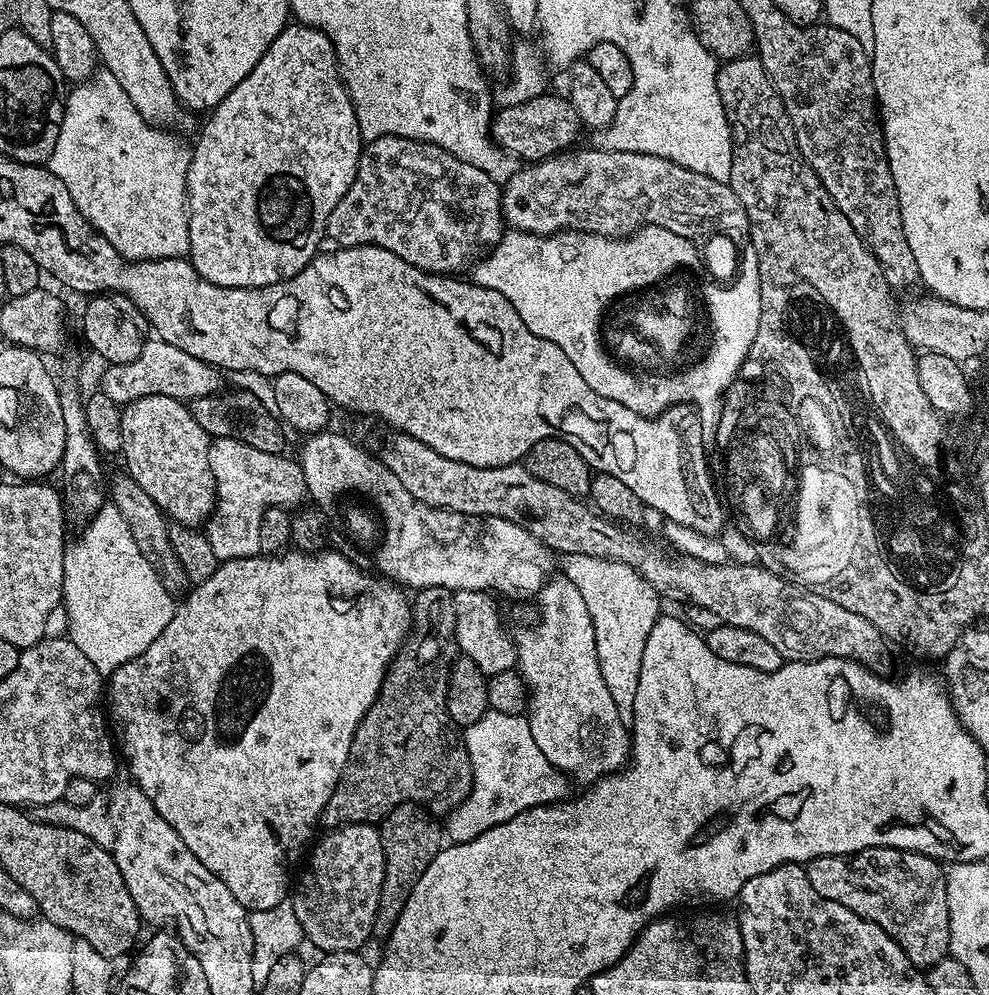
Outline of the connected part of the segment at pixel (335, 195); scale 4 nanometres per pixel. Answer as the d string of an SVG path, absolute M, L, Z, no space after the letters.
M299 22L289 23L280 31L278 38L270 42L270 50L262 54L258 66L254 66L254 70L250 70L250 74L246 74L246 78L242 78L242 82L238 82L238 86L234 86L226 98L222 98L217 108L211 109L208 118L196 140L196 148L194 144L191 149L188 162L188 256L194 270L198 270L206 282L223 288L261 288L294 278L321 251L320 239L325 239L330 214L334 214L334 206L338 206L346 190L350 190L362 151L358 118L354 114L352 100L344 89L344 82L340 79L336 51L330 38L320 28Z

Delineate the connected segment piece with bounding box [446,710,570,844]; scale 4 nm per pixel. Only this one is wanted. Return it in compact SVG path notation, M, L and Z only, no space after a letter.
M490 710L485 716L478 718L478 722L474 722L474 726L463 729L462 739L465 750L470 754L472 789L467 798L453 812L447 813L446 836L451 843L470 842L474 838L478 838L478 834L482 834L502 822L510 822L510 818L514 818L534 806L555 804L569 795L570 784L552 784L554 766L548 761L546 754L542 754L542 750L538 750L538 742L534 742L534 734L530 734L530 726L523 715L511 716Z

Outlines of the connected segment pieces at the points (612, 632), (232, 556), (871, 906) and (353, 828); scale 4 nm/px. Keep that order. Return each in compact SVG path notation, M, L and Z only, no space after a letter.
M570 554L562 560L562 572L574 586L578 586L582 598L586 601L586 610L590 610L590 618L594 622L594 634L598 646L598 666L602 666L602 678L606 678L606 686L614 698L614 706L618 706L618 714L622 722L631 725L634 714L634 694L638 694L638 674L642 670L642 650L646 650L646 638L650 638L650 630L654 630L654 622L661 616L662 597L660 593L642 578L638 570L626 566L622 562L614 562L606 558L596 558L590 554Z
M216 438L211 441L210 470L216 479L216 509L206 521L206 535L211 548L214 549L217 561L237 560L261 555L260 551L260 519L268 508L277 506L293 506L300 499L305 499L304 475L295 459L287 460L287 455L266 454L266 450L254 450L254 446L246 446L246 442L238 442L234 438Z
M867 848L852 856L819 856L808 861L806 867L810 886L822 898L837 900L846 910L854 910L854 914L886 930L917 968L932 968L949 955L948 877L941 861L910 850Z
M347 824L327 831L320 842L311 849L310 858L302 876L297 877L290 902L302 926L307 943L320 949L321 953L355 952L362 948L375 931L378 900L382 882L385 881L385 852L379 829L373 824Z

